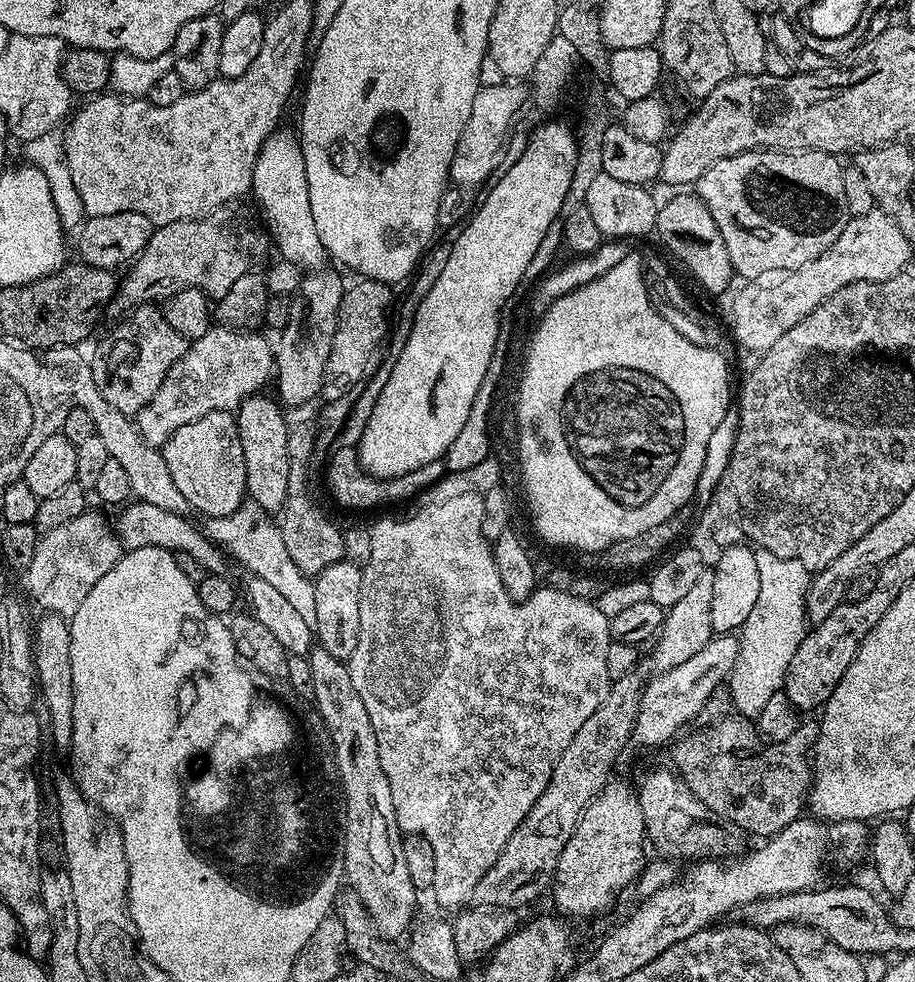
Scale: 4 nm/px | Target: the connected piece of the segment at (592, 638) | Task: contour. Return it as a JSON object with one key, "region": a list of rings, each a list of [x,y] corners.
{"region":[[[489,456],[468,470],[444,475],[437,485],[421,495],[417,501],[418,508],[405,520],[395,520],[388,516],[376,525],[371,525],[370,558],[363,565],[364,577],[360,583],[360,641],[346,662],[354,690],[358,690],[362,706],[366,706],[366,714],[370,714],[370,726],[374,726],[382,774],[386,774],[386,782],[390,782],[390,798],[394,802],[396,815],[395,827],[399,831],[401,828],[401,833],[426,838],[426,842],[430,842],[434,848],[435,873],[430,892],[436,895],[437,902],[444,908],[459,909],[473,899],[474,886],[478,886],[482,874],[486,874],[486,870],[498,862],[498,854],[502,854],[510,834],[518,830],[522,818],[530,814],[534,802],[538,802],[542,790],[546,790],[554,766],[566,746],[570,746],[574,734],[578,734],[586,718],[590,718],[590,714],[594,714],[594,710],[604,704],[610,683],[606,674],[610,617],[602,614],[595,602],[547,586],[537,587],[530,598],[521,601],[512,600],[510,594],[506,594],[506,586],[502,586],[502,578],[498,578],[492,544],[482,534],[483,495],[500,482],[500,464],[494,458]]]}

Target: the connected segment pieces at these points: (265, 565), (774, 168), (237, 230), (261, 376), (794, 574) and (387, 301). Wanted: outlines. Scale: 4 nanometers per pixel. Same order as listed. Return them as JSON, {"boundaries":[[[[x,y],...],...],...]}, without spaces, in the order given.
{"boundaries":[[[[245,499],[234,514],[214,516],[207,521],[206,534],[210,540],[218,545],[229,557],[232,556],[251,575],[270,582],[270,586],[290,590],[292,603],[295,604],[298,614],[309,622],[315,622],[318,613],[314,611],[314,590],[316,589],[313,579],[302,574],[298,566],[286,563],[290,553],[286,551],[286,542],[282,542],[282,534],[279,527],[274,523],[273,517],[261,509],[250,499]]],[[[791,150],[743,152],[737,156],[722,158],[718,162],[714,162],[714,166],[706,169],[702,178],[696,180],[694,185],[695,195],[699,196],[700,201],[706,206],[706,210],[710,210],[710,218],[714,218],[714,223],[722,234],[722,242],[726,242],[726,254],[730,254],[732,271],[737,277],[764,276],[767,272],[776,272],[772,274],[792,272],[798,266],[806,266],[806,262],[814,262],[818,258],[818,254],[825,252],[834,242],[834,238],[838,238],[838,234],[842,234],[842,230],[848,225],[850,217],[846,206],[846,190],[842,186],[842,174],[845,165],[843,163],[839,164],[836,160],[839,159],[831,152],[810,152],[807,150],[803,152],[793,152]]],[[[233,202],[224,205],[222,208],[215,208],[208,216],[199,216],[196,220],[179,220],[178,222],[170,222],[169,224],[161,224],[153,231],[150,242],[146,242],[146,246],[139,252],[132,261],[127,265],[126,271],[121,275],[118,280],[118,287],[115,296],[112,298],[111,307],[117,308],[120,314],[127,314],[134,308],[140,307],[142,304],[156,304],[157,302],[163,302],[168,299],[169,296],[178,294],[178,290],[186,290],[187,288],[197,288],[202,290],[205,296],[209,298],[219,298],[226,294],[226,290],[230,290],[230,286],[234,286],[234,282],[238,282],[238,278],[242,278],[242,274],[253,271],[257,267],[256,263],[264,256],[264,240],[266,244],[266,236],[263,231],[260,232],[256,229],[256,224],[252,221],[252,216],[244,208],[239,208],[239,203]]],[[[213,326],[202,338],[191,341],[182,358],[166,374],[158,394],[136,413],[134,423],[151,448],[163,449],[178,426],[186,426],[202,414],[235,413],[247,396],[255,396],[274,372],[274,348],[259,331],[237,332],[235,328]]],[[[756,548],[755,554],[760,579],[758,602],[754,602],[750,618],[746,618],[739,631],[738,658],[726,681],[732,695],[733,709],[745,718],[758,718],[766,702],[770,702],[770,697],[783,689],[790,658],[794,658],[794,650],[798,650],[809,627],[806,614],[810,583],[808,568],[797,560],[778,558],[778,554],[770,554],[770,550],[765,548]]],[[[360,278],[355,282],[357,284],[353,288],[351,285],[345,291],[340,303],[340,322],[336,333],[332,336],[330,358],[326,358],[320,386],[320,396],[325,401],[342,398],[342,394],[346,394],[355,384],[361,383],[369,375],[368,367],[371,366],[376,351],[379,348],[381,351],[390,332],[388,307],[392,304],[393,289],[377,280]]]]}

